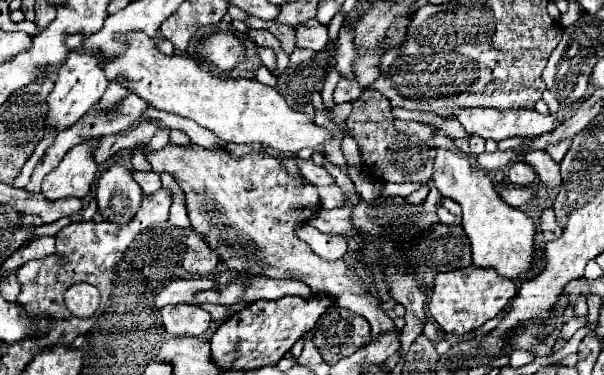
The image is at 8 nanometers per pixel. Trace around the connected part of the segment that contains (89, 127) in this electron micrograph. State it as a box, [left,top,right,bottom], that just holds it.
[25,94,149,192]

